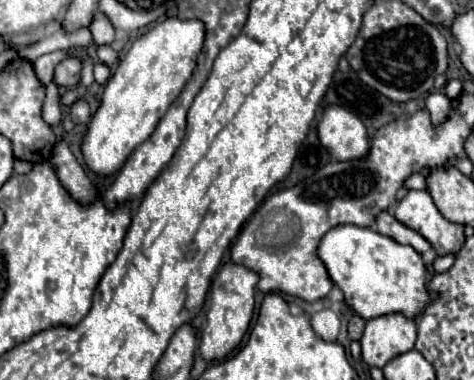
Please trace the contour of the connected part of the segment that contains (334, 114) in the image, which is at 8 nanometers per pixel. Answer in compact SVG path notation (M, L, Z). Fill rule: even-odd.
M327 107L323 111L317 133L321 145L337 161L365 159L369 155L369 139L363 121L343 107Z

